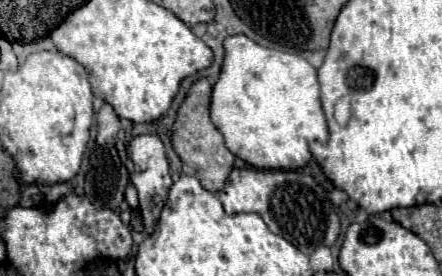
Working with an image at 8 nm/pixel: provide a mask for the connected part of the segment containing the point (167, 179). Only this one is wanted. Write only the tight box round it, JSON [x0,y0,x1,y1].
[127,134,171,234]

